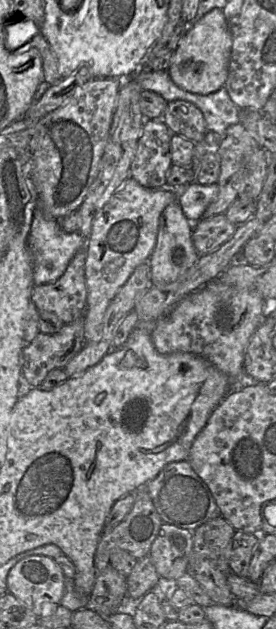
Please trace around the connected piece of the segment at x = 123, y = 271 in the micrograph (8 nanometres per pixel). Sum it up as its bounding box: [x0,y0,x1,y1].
[83,176,178,343]

